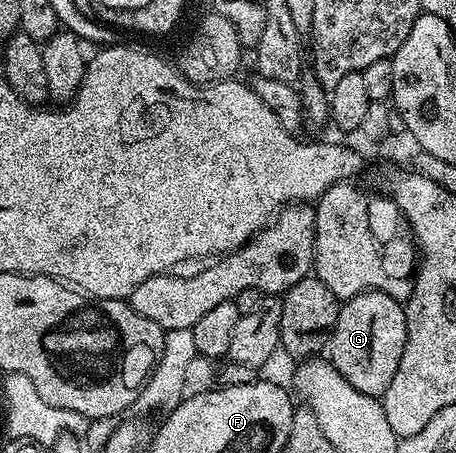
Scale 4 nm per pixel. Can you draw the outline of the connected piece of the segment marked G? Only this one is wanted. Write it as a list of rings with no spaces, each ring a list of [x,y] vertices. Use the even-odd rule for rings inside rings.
[[[385,289],[363,290],[362,293],[345,299],[339,305],[334,329],[329,331],[331,366],[356,388],[356,392],[381,399],[400,368],[400,356],[404,356],[406,343],[406,308]]]

